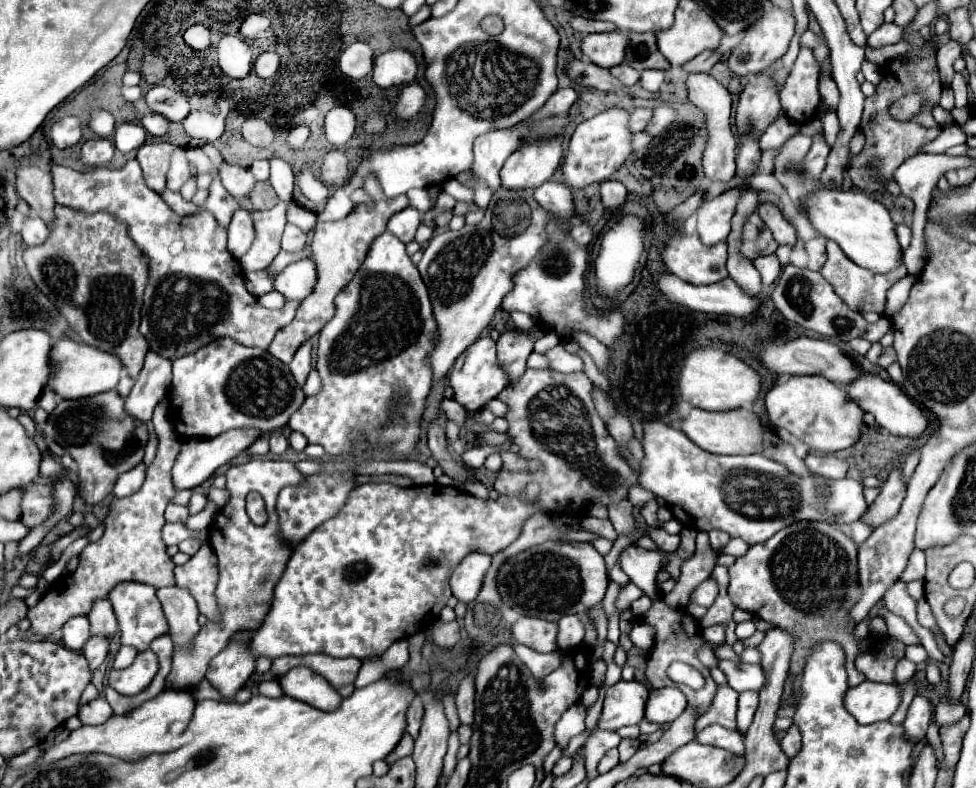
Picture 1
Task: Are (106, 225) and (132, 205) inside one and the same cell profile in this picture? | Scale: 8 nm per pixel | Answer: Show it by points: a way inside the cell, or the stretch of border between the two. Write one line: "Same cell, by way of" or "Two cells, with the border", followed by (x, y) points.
Two cells, with the border (57, 205), (67, 206), (86, 214), (108, 213), (118, 222), (123, 222), (127, 226), (128, 236), (142, 251), (142, 254), (146, 256), (148, 262)

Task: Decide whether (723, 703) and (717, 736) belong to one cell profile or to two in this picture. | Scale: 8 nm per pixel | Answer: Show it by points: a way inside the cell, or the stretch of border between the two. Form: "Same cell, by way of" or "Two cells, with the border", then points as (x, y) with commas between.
Two cells, with the border (696, 736), (700, 732), (702, 732), (704, 728), (713, 726), (714, 724), (719, 724), (720, 726), (724, 726), (724, 728), (730, 730), (737, 729)

